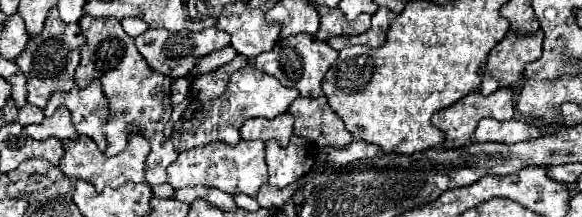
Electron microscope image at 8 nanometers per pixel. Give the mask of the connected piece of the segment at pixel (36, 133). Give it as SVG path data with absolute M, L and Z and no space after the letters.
M58 107L52 117L44 117L42 123L28 125L24 129L32 139L38 141L44 141L48 137L56 137L60 141L78 137L78 133L72 125L72 117L70 117L66 107Z

